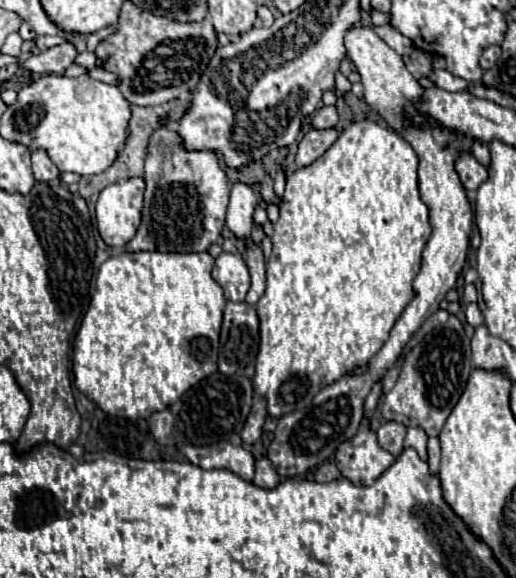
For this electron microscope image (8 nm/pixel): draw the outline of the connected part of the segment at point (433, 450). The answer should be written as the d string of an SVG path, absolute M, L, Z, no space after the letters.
M430 437L428 439L428 467L432 475L438 473L438 465L440 465L440 441L438 437Z

